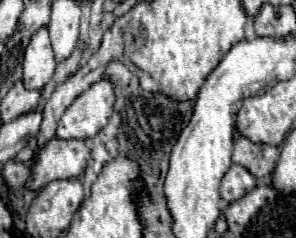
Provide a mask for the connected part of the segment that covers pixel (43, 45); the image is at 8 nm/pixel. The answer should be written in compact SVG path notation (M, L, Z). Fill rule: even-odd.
M41 26L25 50L23 60L23 80L27 88L43 88L55 72L55 54L51 48L51 38L45 26Z

